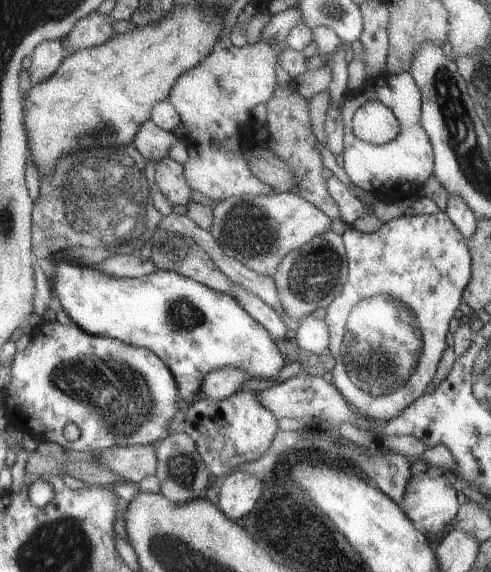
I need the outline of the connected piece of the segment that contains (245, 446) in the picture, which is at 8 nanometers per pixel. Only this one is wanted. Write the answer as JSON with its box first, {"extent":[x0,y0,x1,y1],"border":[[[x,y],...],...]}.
{"extent":[180,390,278,483],"border":[[[241,390],[221,402],[211,398],[189,405],[180,431],[195,442],[197,452],[212,478],[218,483],[232,470],[240,469],[244,463],[258,460],[272,444],[278,430],[278,419],[257,402],[255,393]]]}

